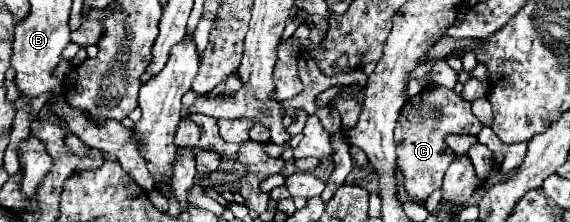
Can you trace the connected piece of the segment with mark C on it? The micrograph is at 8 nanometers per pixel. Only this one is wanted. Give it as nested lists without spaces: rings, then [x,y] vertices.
[[[429,84],[423,94],[417,94],[405,102],[395,128],[397,170],[403,174],[403,188],[407,196],[417,204],[423,204],[431,192],[441,188],[443,176],[455,160],[453,150],[447,146],[447,136],[479,134],[483,128],[479,118],[471,112],[471,102],[463,100],[451,88]]]

